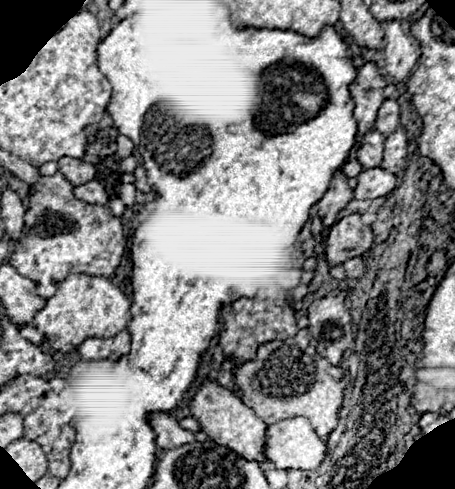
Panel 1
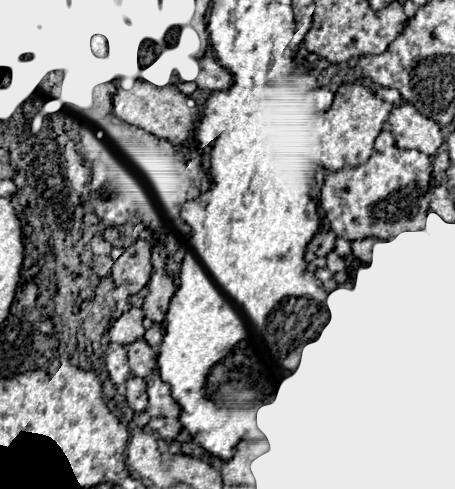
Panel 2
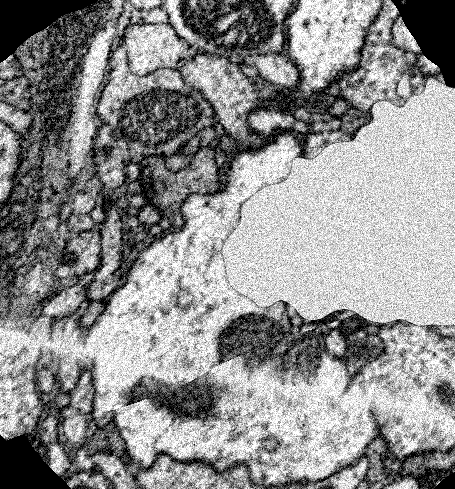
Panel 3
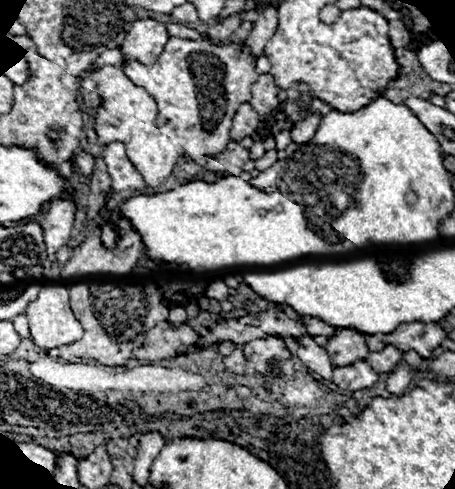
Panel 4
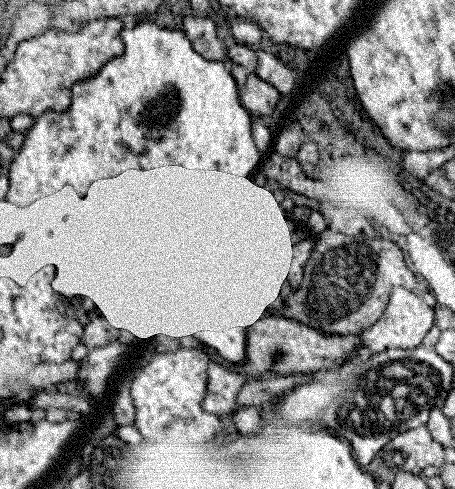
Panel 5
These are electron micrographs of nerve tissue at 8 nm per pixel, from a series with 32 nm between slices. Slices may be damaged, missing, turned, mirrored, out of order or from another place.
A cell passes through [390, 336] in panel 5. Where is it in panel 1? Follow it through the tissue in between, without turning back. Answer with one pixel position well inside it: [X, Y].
[293, 443]

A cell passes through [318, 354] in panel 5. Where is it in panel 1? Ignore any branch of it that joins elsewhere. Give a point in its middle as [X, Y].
[222, 415]

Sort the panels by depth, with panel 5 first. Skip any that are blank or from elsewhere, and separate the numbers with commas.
5, 4, 3, 2, 1

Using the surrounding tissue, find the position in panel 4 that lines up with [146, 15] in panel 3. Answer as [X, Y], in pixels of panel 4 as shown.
[21, 335]

